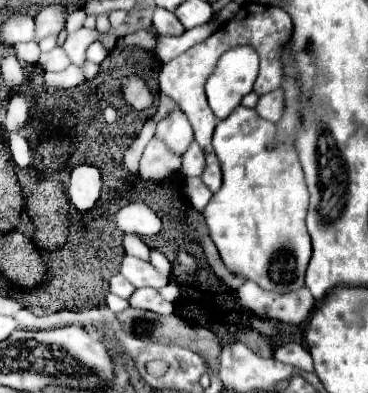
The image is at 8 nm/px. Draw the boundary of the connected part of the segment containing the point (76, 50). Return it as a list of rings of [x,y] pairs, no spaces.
[[[78,29],[76,33],[68,35],[66,43],[64,43],[64,49],[66,53],[70,55],[70,60],[74,61],[79,67],[83,67],[86,58],[85,50],[90,43],[94,43],[98,39],[98,31],[90,31],[90,29]]]

